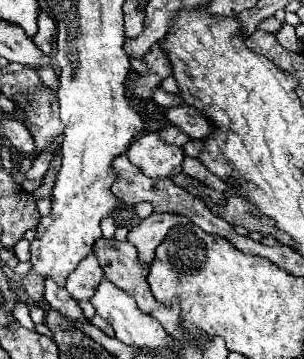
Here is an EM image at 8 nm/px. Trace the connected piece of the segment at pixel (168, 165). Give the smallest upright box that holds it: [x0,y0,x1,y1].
[126,133,184,179]

